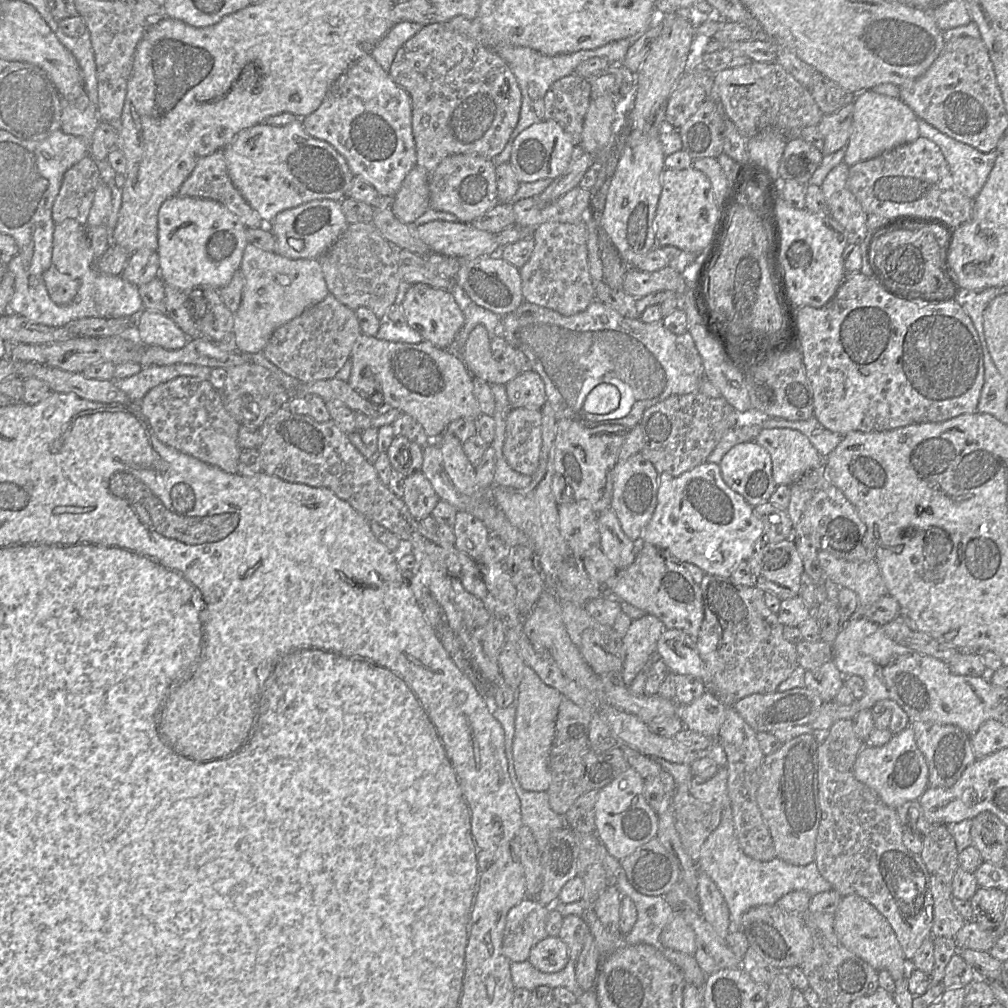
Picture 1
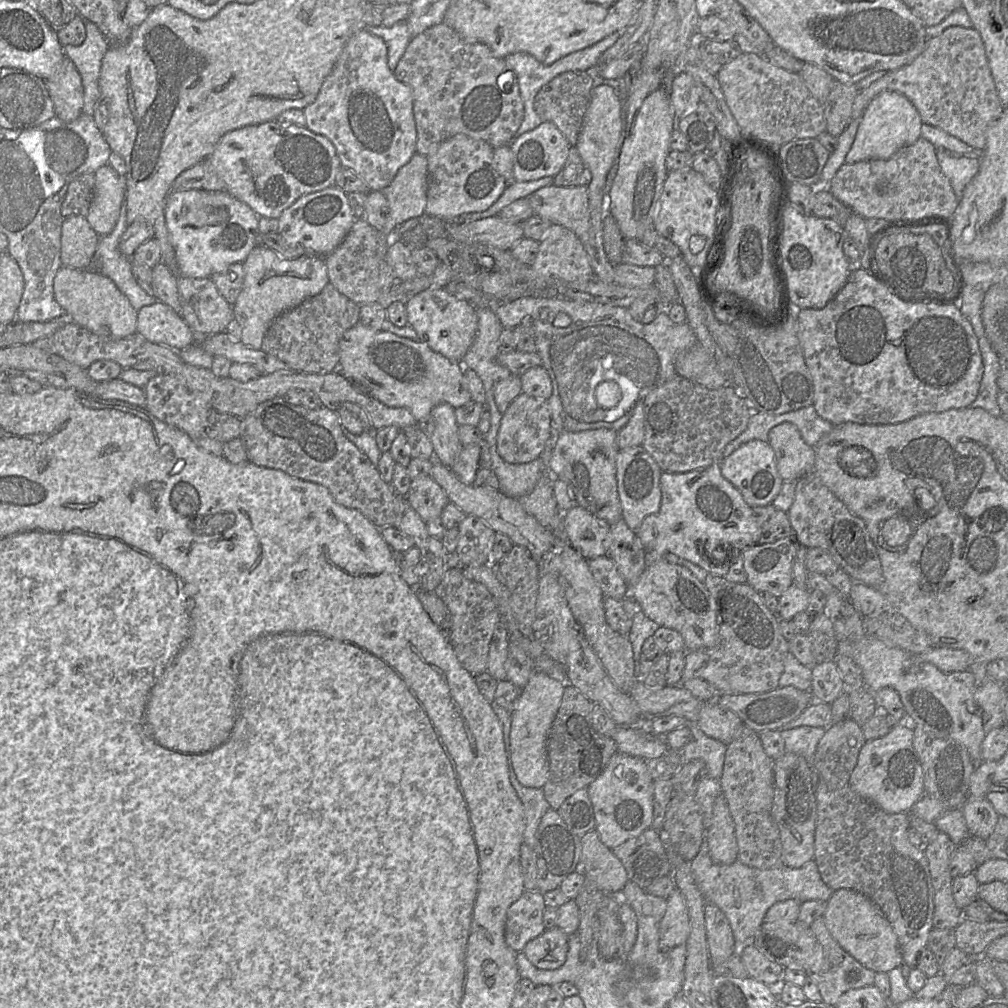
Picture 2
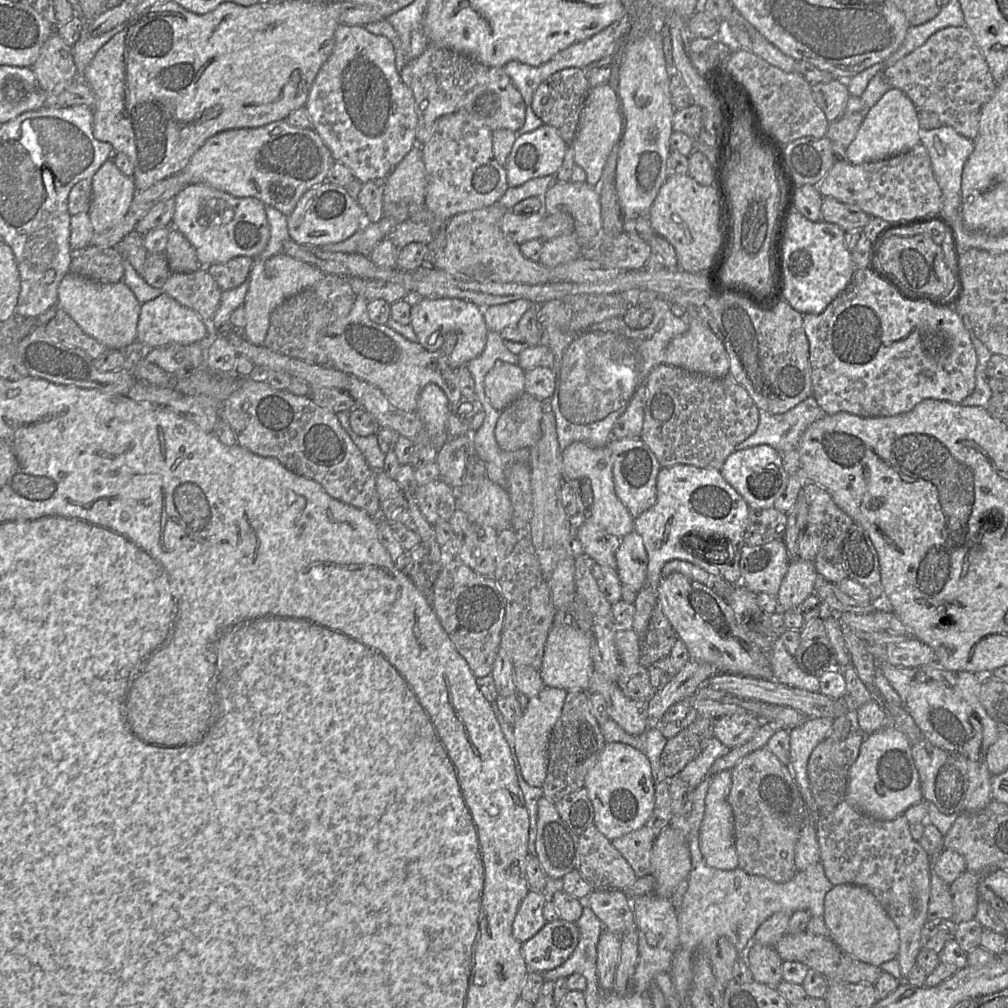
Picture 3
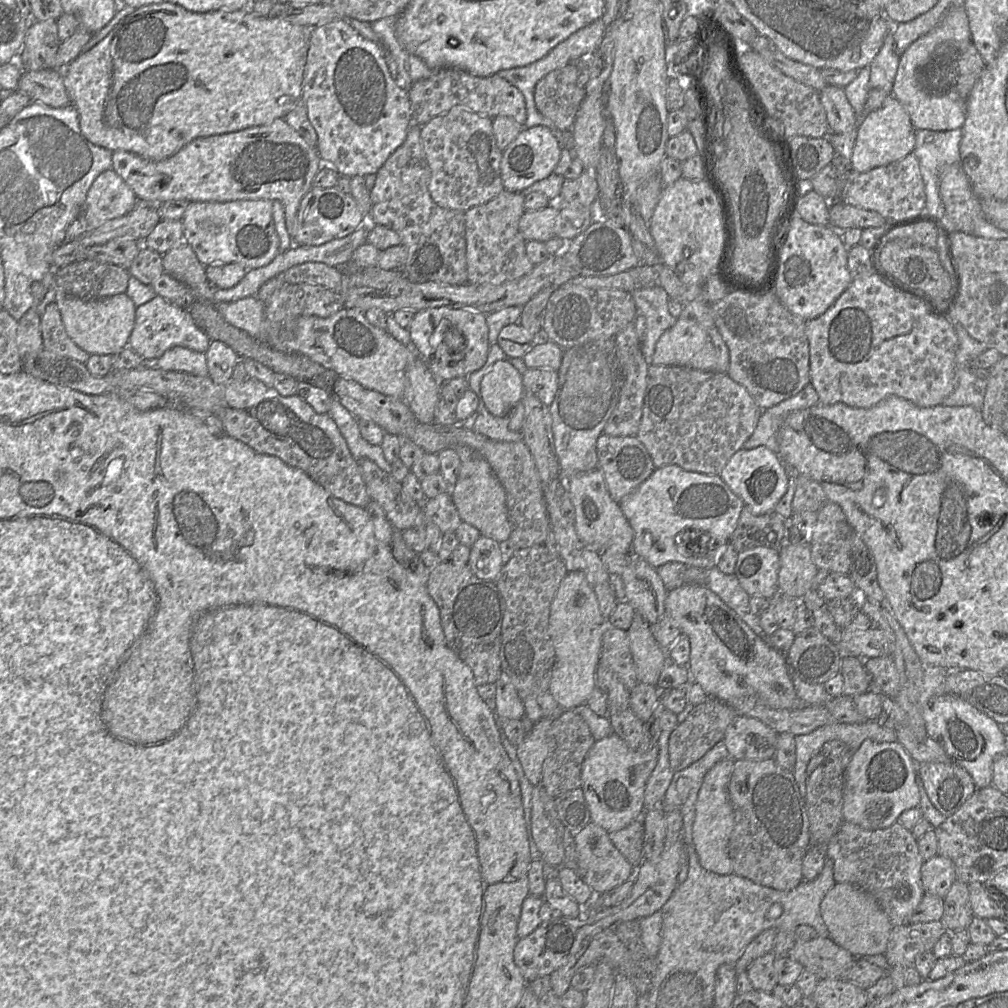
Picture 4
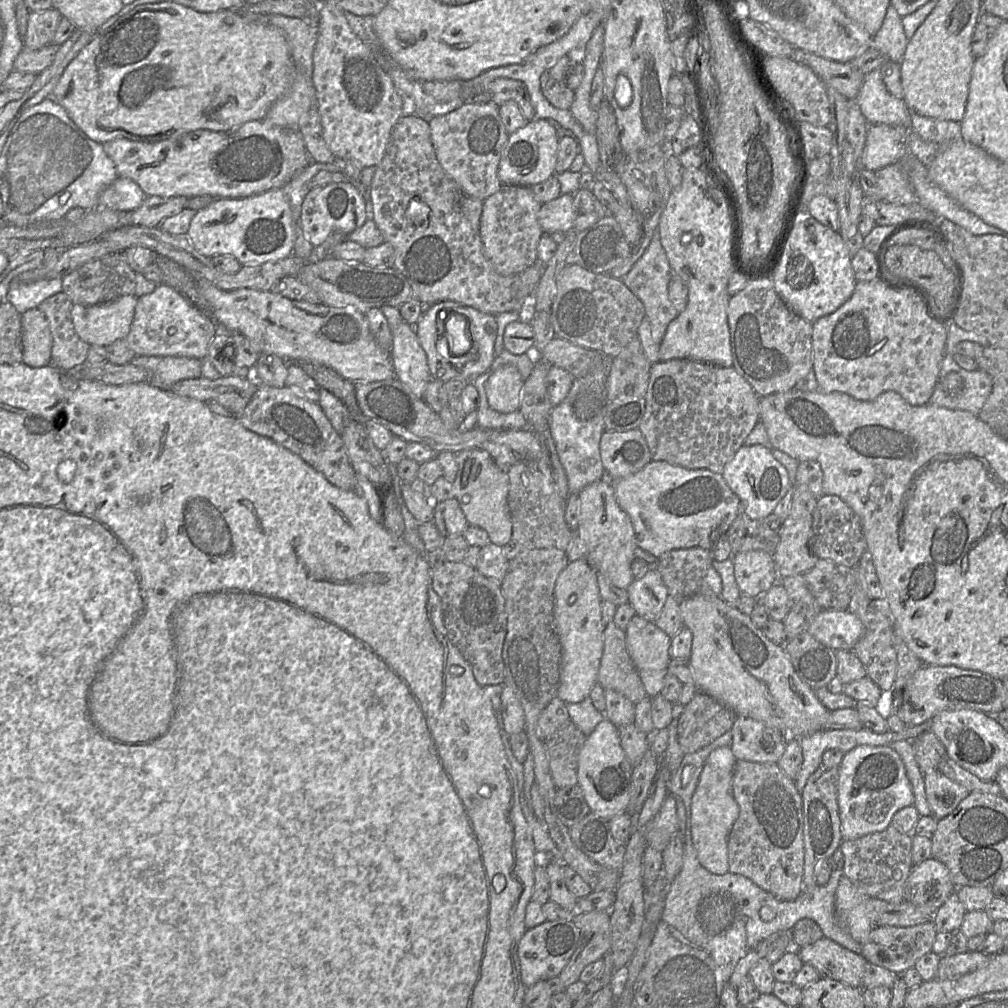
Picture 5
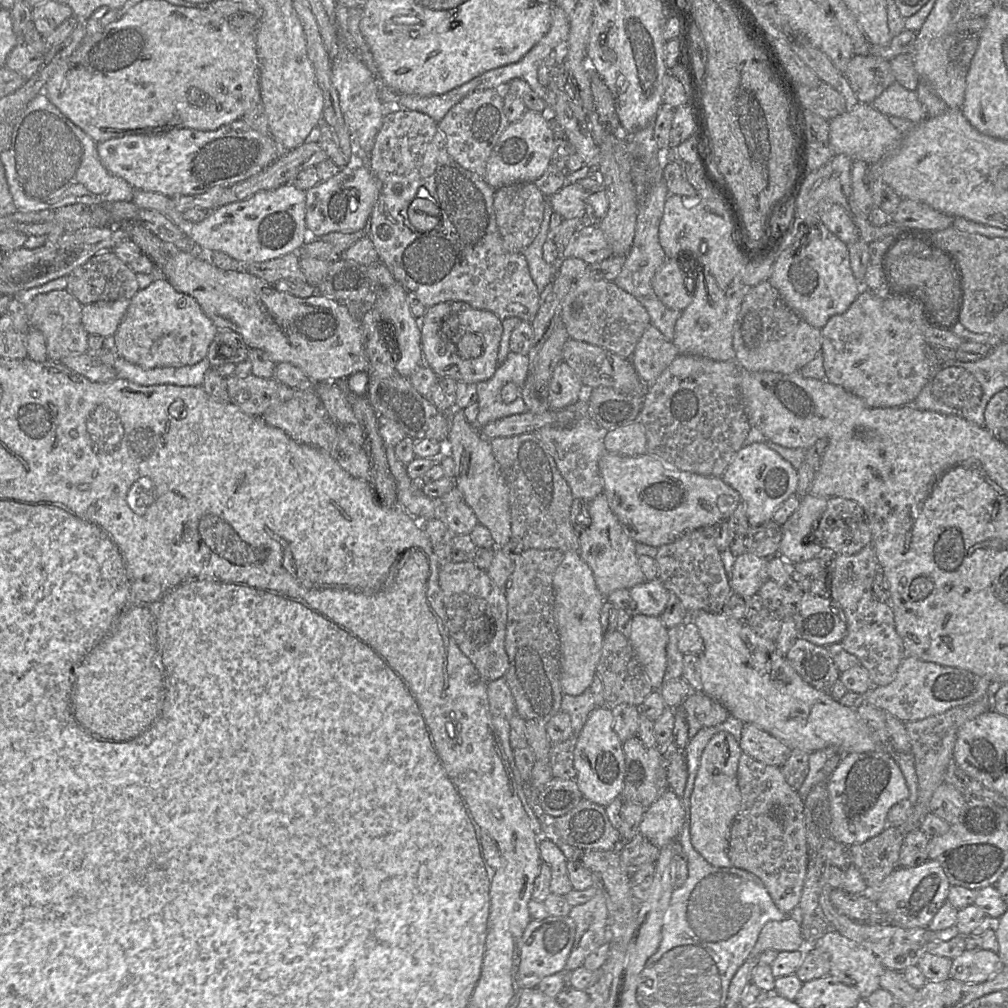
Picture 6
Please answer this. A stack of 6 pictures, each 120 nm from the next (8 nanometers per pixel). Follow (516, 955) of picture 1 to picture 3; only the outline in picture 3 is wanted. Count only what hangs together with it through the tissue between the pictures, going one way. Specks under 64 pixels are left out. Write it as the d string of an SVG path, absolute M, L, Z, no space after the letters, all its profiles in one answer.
M528 891L519 904L512 924L512 935L520 943L532 938L546 923L543 907L549 898L543 892Z

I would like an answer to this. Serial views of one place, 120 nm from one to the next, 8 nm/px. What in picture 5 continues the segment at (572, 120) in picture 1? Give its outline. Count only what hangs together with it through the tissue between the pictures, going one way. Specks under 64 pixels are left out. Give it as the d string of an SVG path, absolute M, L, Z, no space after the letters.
M564 56L540 77L540 87L545 98L554 107L564 110L570 109L574 101L574 91L564 83L564 74L570 62L571 59Z

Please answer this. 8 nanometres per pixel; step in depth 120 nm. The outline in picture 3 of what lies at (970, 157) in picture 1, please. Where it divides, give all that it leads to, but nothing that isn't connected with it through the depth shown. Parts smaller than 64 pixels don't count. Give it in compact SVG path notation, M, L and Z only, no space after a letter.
M945 125L930 130L920 128L918 135L920 143L928 151L932 171L941 190L941 210L934 214L944 221L947 219L952 221L960 210L962 171L968 157L973 152L973 141Z

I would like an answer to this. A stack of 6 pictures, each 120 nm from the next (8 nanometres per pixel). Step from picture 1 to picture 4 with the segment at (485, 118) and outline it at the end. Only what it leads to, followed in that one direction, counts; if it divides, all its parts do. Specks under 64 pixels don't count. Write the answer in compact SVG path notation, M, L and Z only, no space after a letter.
M441 68L424 79L414 82L407 90L413 123L423 126L432 118L444 114L453 107L467 107L483 117L512 117L521 126L527 118L523 94L500 76L478 77L456 68Z

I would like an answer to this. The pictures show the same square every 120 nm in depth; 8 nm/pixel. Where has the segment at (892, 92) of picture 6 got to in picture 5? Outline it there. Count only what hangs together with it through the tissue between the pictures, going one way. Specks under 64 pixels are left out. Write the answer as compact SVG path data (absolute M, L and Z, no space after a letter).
M879 69L865 74L855 101L869 124L911 125L913 112L903 99L896 98L887 91Z

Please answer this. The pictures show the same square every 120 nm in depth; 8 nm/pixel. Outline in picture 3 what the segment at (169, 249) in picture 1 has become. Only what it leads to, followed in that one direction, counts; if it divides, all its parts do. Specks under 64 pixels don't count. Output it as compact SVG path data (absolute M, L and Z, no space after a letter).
M191 184L185 186L174 200L170 227L179 231L192 245L200 268L226 263L238 256L255 259L269 242L265 206L258 199L237 198L206 184Z

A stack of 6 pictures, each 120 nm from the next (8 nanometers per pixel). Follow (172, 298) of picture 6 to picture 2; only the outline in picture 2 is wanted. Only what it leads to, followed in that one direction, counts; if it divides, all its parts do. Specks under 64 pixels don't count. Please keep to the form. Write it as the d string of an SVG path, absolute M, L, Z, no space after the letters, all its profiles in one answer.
M158 300L137 311L137 332L177 352L196 343L198 337L180 314Z

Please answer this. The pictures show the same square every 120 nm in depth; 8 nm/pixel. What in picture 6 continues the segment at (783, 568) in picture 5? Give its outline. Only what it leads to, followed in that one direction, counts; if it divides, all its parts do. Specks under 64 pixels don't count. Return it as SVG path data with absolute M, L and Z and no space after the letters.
M808 493L800 499L797 509L781 526L782 539L778 555L796 564L810 560L823 551L813 535L826 509L828 498L831 497L818 497Z

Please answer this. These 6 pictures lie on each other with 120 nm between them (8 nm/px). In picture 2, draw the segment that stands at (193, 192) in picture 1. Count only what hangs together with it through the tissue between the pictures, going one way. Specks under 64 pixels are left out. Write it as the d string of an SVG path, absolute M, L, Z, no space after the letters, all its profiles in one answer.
M206 160L183 171L174 180L171 191L191 189L226 191L224 182L210 168Z

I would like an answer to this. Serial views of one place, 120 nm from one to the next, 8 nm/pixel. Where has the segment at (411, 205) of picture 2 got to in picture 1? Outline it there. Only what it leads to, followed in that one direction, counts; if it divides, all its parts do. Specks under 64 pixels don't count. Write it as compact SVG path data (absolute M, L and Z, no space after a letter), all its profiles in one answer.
M416 165L404 178L393 197L394 216L405 224L412 224L430 208L429 173Z

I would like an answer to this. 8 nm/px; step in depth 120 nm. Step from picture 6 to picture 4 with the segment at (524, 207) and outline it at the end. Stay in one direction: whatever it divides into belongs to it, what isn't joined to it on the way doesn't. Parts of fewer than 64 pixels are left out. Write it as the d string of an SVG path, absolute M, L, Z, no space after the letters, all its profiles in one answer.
M504 189L487 203L472 207L464 212L468 284L499 285L519 279L532 271L535 265L526 254L526 240L519 231L519 221L525 213L524 198L522 193Z

